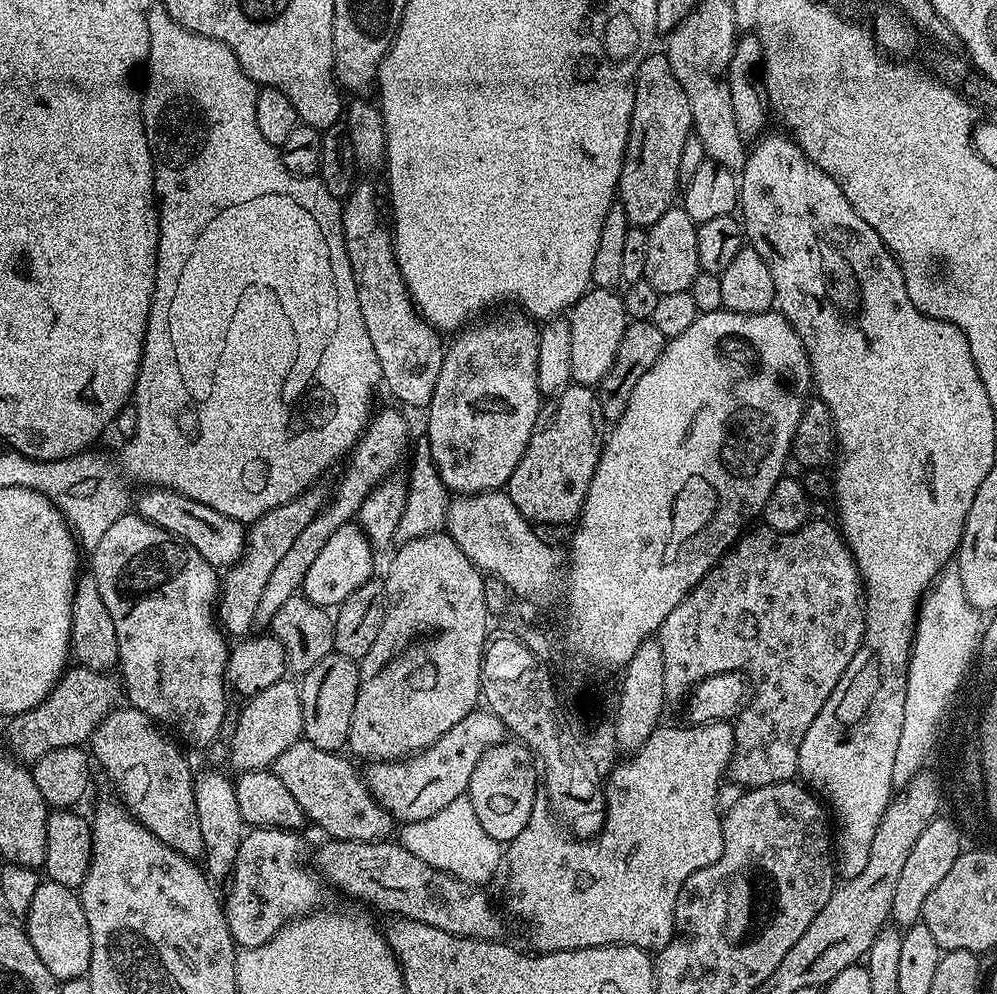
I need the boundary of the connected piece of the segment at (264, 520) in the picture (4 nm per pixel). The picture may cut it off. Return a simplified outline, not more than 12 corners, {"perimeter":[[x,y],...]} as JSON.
{"perimeter":[[320,486],[251,521],[223,573],[216,619],[249,635],[262,590],[324,508]]}

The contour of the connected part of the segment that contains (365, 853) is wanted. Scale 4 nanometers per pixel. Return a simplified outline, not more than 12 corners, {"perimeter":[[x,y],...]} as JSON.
{"perimeter":[[395,839],[333,840],[314,868],[388,914],[473,940],[504,924],[483,887]]}

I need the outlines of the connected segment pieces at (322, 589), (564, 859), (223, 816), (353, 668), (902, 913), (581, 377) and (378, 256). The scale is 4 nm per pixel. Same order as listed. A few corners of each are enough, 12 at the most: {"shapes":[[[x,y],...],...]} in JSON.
{"shapes":[[[344,524],[318,550],[302,595],[335,609],[373,579],[374,549]],[[728,722],[657,727],[581,842],[507,841],[540,952],[664,948],[718,862]],[[199,773],[194,806],[203,867],[231,877],[246,831],[235,783]],[[332,651],[299,681],[303,739],[340,752],[357,661]],[[955,819],[918,834],[894,886],[891,919],[921,923],[926,897],[959,858]],[[589,287],[567,317],[572,384],[599,385],[629,326],[624,297]],[[361,179],[342,234],[383,387],[424,410],[446,344],[398,270],[381,189]]]}

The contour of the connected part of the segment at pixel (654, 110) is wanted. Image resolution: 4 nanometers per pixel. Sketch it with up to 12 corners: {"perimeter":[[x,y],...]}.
{"perimeter":[[663,51],[638,66],[618,203],[649,229],[693,135]]}

